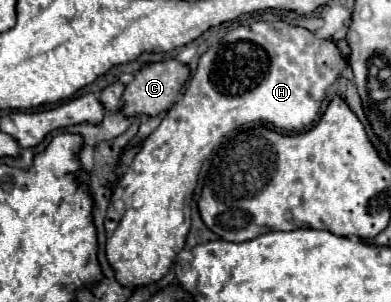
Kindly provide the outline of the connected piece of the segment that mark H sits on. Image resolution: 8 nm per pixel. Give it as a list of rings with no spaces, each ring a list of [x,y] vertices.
[[[254,22],[254,24],[248,24],[248,26],[238,26],[238,28],[230,30],[224,40],[220,40],[214,46],[210,46],[206,50],[206,54],[202,54],[202,58],[198,62],[198,68],[196,68],[194,76],[190,78],[188,88],[186,88],[182,100],[176,102],[168,110],[168,114],[162,120],[162,124],[142,144],[142,150],[136,154],[134,162],[130,164],[130,170],[126,170],[126,174],[114,186],[114,194],[112,194],[112,200],[110,200],[110,206],[108,206],[108,214],[106,214],[104,226],[106,226],[106,238],[108,238],[108,242],[106,242],[106,256],[108,256],[108,262],[112,264],[112,268],[116,270],[116,280],[120,284],[124,284],[124,286],[144,286],[144,284],[152,284],[152,282],[160,280],[168,272],[168,268],[174,262],[176,252],[184,248],[184,242],[186,242],[186,236],[188,236],[188,230],[190,230],[190,202],[192,202],[192,194],[194,194],[194,188],[196,188],[200,166],[206,160],[206,156],[222,142],[222,138],[228,132],[232,132],[238,126],[254,126],[254,124],[266,124],[266,126],[276,128],[276,130],[280,130],[280,128],[282,130],[304,130],[304,128],[308,128],[318,118],[320,102],[326,96],[326,88],[338,78],[338,74],[344,70],[344,66],[346,66],[346,58],[340,54],[340,50],[334,46],[334,42],[322,40],[316,34],[308,32],[308,30],[298,28],[298,26],[290,26],[286,22]]]

